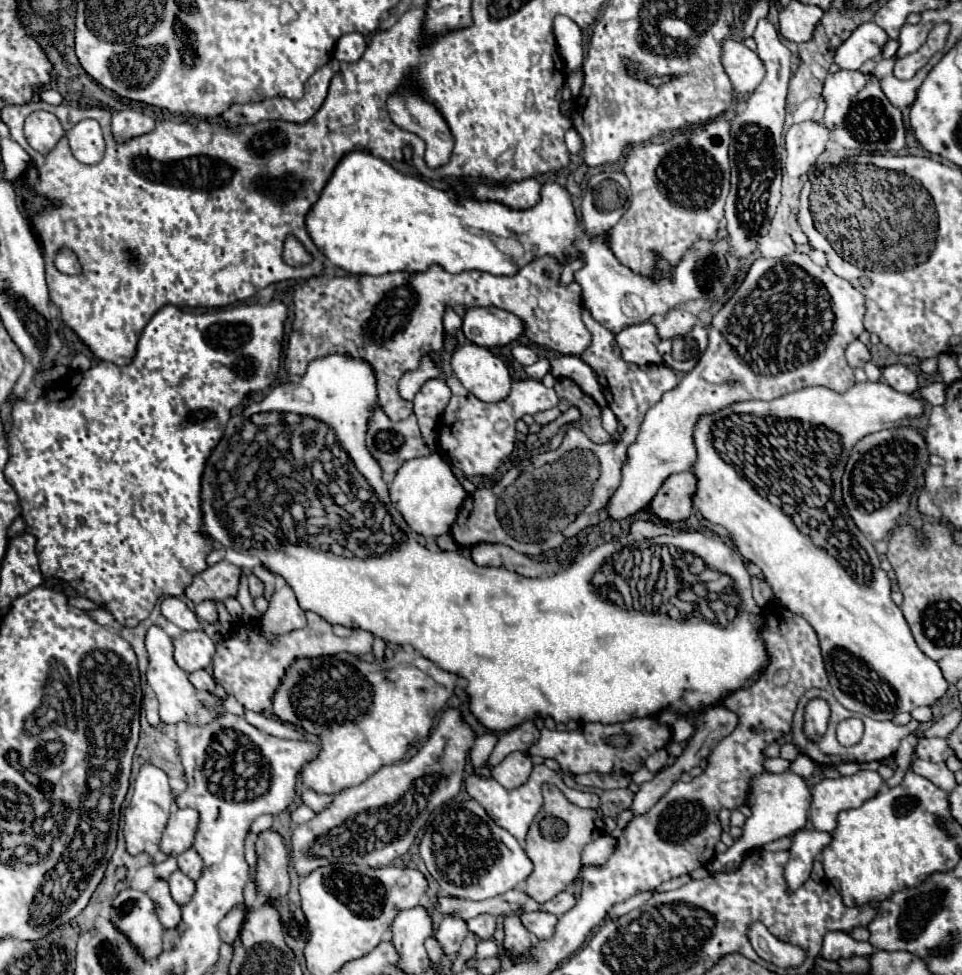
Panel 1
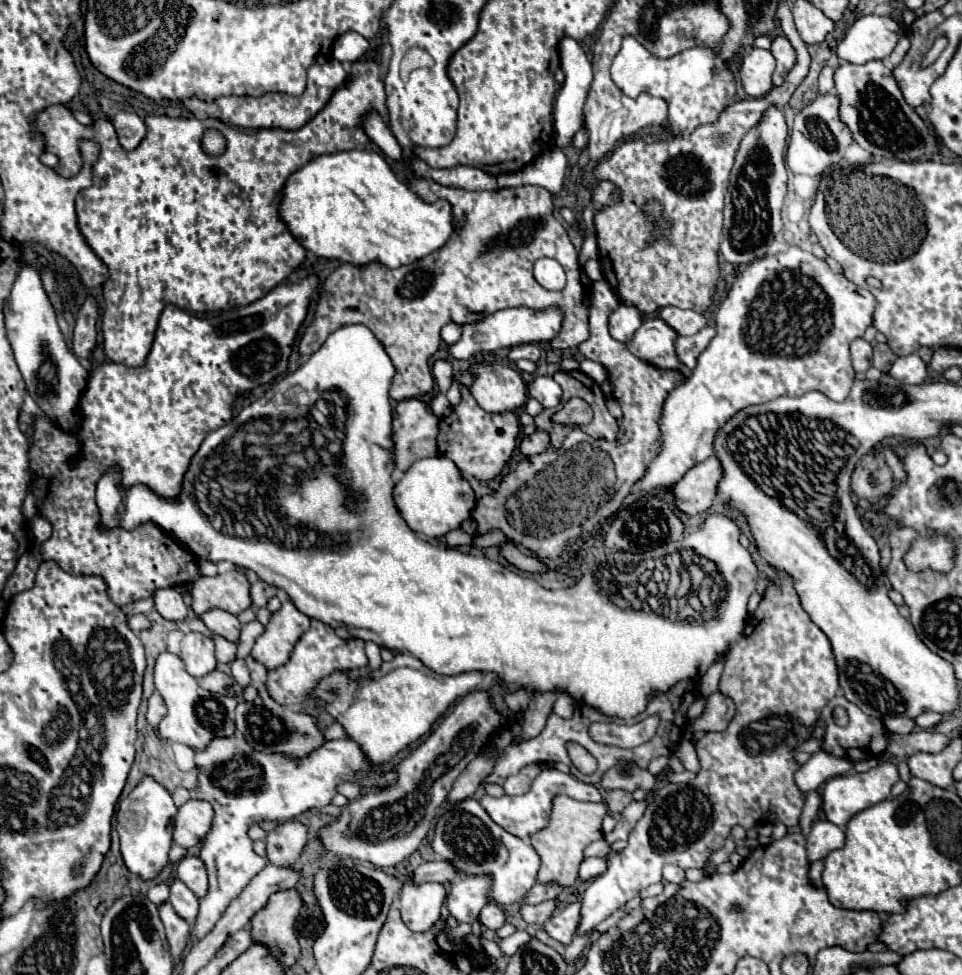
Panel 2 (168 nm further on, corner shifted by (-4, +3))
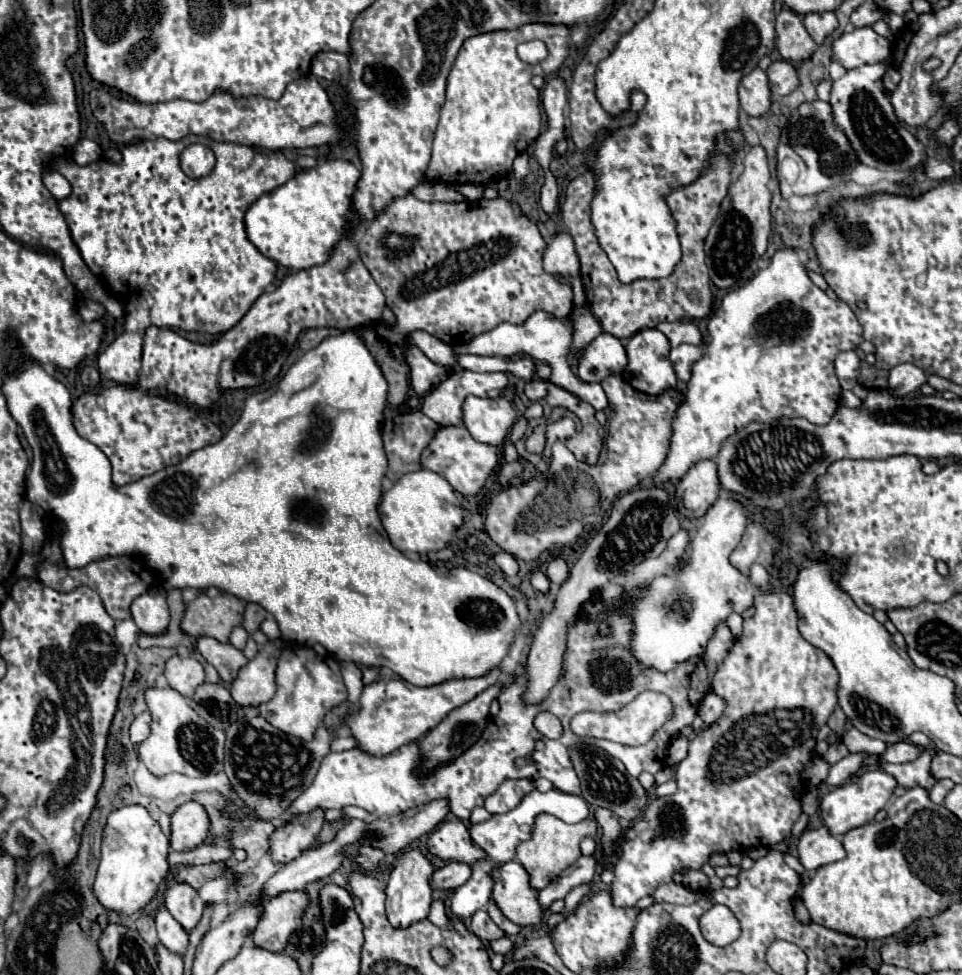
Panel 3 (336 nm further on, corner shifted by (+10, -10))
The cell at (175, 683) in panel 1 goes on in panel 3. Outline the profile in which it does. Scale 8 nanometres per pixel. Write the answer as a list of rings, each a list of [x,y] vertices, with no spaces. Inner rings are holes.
[[[153,686],[145,692],[147,708],[153,716],[151,736],[143,740],[139,748],[139,758],[153,774],[169,774],[181,772],[187,776],[203,776],[207,772],[223,770],[223,746],[225,734],[223,730],[205,722],[191,706],[185,696],[181,696],[173,688]]]

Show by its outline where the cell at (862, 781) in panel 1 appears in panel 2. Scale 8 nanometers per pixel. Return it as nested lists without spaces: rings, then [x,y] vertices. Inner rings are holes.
[[[891,761],[879,763],[877,767],[869,769],[867,773],[847,773],[847,775],[839,775],[839,777],[829,779],[825,783],[825,787],[823,787],[823,811],[825,811],[825,817],[835,825],[845,827],[847,821],[855,813],[859,813],[859,811],[887,799],[895,781],[899,781],[899,771],[897,771],[897,765],[891,763]]]

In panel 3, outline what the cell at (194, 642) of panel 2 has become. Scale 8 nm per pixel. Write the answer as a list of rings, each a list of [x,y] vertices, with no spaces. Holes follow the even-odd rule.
[[[171,656],[165,662],[165,678],[171,688],[191,698],[193,690],[205,682],[205,672],[193,656]]]

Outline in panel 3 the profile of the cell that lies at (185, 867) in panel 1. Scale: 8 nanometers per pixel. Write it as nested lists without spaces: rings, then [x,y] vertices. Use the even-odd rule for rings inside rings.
[[[175,882],[165,892],[165,906],[185,930],[191,930],[199,922],[205,902],[187,882]]]

